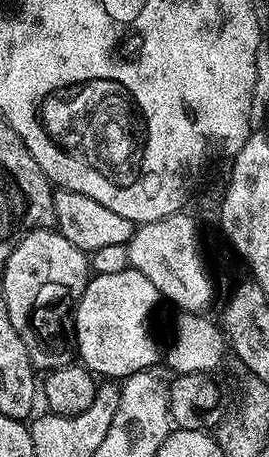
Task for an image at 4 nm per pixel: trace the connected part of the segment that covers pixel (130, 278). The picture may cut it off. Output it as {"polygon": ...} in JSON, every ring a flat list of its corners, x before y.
{"polygon":[[131,266,123,269,123,273,94,274,83,289,71,315,73,331,77,334,77,351,81,354,80,362,94,375,109,381,124,381,129,375,156,368,155,365,160,359,162,362,163,347,161,351,161,343,157,340,156,333,149,328,149,322,152,321,160,303,163,303,163,296,159,289,151,285,151,281,143,277,143,273,139,273]]}

